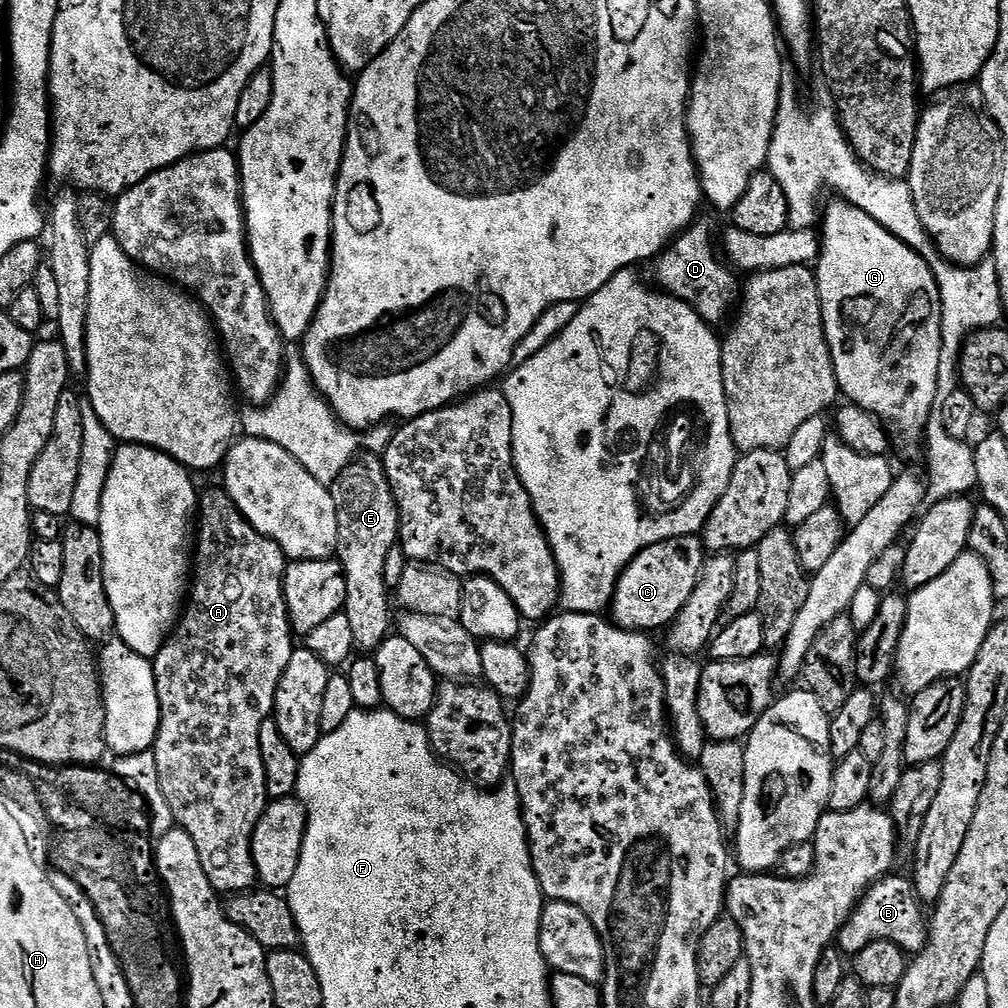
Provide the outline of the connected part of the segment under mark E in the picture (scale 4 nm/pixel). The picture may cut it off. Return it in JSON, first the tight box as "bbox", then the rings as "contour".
{"bbox":[330,454,400,654],"contour":[[[371,454],[357,456],[354,462],[350,462],[350,466],[346,466],[346,470],[342,470],[342,474],[338,474],[338,478],[330,486],[330,491],[338,514],[336,556],[340,561],[340,565],[344,568],[344,577],[346,578],[346,598],[344,599],[342,611],[346,618],[350,618],[350,631],[353,635],[355,647],[361,653],[372,654],[382,646],[384,639],[390,635],[391,628],[388,627],[391,624],[393,627],[394,624],[394,616],[392,620],[393,605],[390,603],[390,589],[383,574],[385,573],[386,558],[389,557],[391,548],[396,546],[400,539],[398,506],[396,505],[390,482],[386,478],[383,459]]]}

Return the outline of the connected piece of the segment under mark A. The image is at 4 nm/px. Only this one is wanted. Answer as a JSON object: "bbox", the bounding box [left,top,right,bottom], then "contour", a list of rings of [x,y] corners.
{"bbox":[152,486,294,894],"contour":[[[212,486],[201,491],[198,496],[198,528],[200,533],[194,536],[194,575],[190,580],[190,591],[182,608],[182,615],[175,625],[174,634],[165,639],[162,650],[152,660],[154,678],[158,686],[158,702],[160,703],[160,725],[156,735],[156,743],[152,745],[154,762],[157,768],[155,783],[161,792],[167,808],[167,815],[174,821],[175,827],[181,828],[194,842],[194,850],[198,850],[198,862],[202,862],[202,870],[206,870],[206,878],[210,878],[210,886],[217,894],[235,894],[255,889],[258,884],[256,867],[252,858],[252,835],[256,823],[262,818],[264,809],[270,803],[268,779],[264,769],[264,759],[260,749],[260,731],[262,722],[273,715],[276,706],[278,682],[286,670],[286,662],[290,662],[290,654],[294,647],[292,623],[288,621],[288,607],[284,601],[284,569],[286,557],[284,551],[270,538],[258,534],[250,522],[234,506],[227,492]]]}

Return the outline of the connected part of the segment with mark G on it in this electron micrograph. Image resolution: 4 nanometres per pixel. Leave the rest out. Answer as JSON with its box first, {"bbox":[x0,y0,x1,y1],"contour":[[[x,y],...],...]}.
{"bbox":[814,198,942,452],"contour":[[[836,198],[833,199],[833,204],[829,206],[828,209],[823,209],[822,212],[822,228],[824,224],[824,232],[820,236],[820,259],[816,261],[814,265],[814,275],[816,278],[816,289],[820,295],[820,305],[822,306],[822,318],[824,319],[824,333],[828,339],[828,345],[830,346],[830,354],[832,355],[832,365],[834,366],[834,374],[836,375],[836,381],[840,387],[840,392],[843,395],[848,395],[847,398],[853,405],[856,405],[863,411],[870,413],[870,415],[875,416],[879,421],[883,422],[891,431],[894,433],[894,448],[900,452],[904,452],[907,448],[921,447],[922,444],[922,433],[927,426],[927,419],[930,418],[931,407],[934,405],[934,394],[935,387],[938,386],[938,354],[940,353],[940,347],[942,346],[942,330],[940,329],[940,291],[936,285],[936,279],[934,274],[930,270],[930,266],[925,262],[920,255],[914,250],[910,250],[910,246],[906,246],[903,240],[894,238],[894,234],[890,234],[884,229],[881,224],[874,222],[874,218],[870,218],[870,214],[862,214],[862,210],[858,210],[858,206],[846,203],[845,200]]]}

